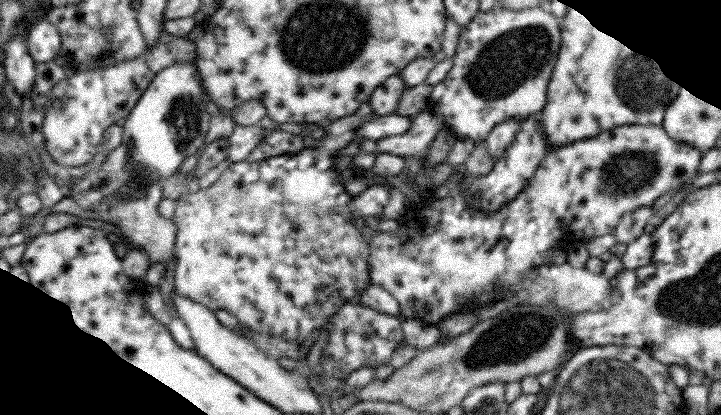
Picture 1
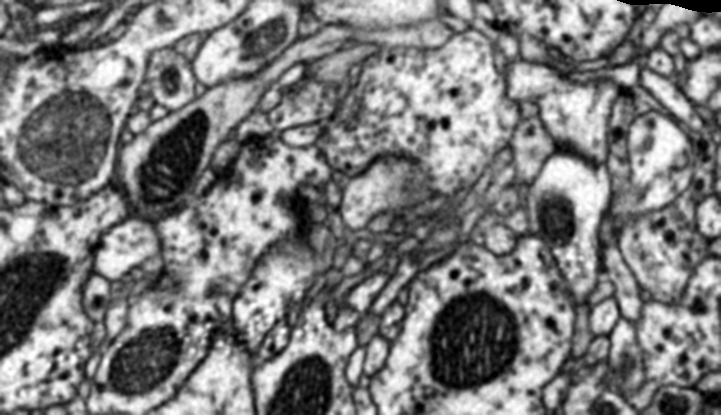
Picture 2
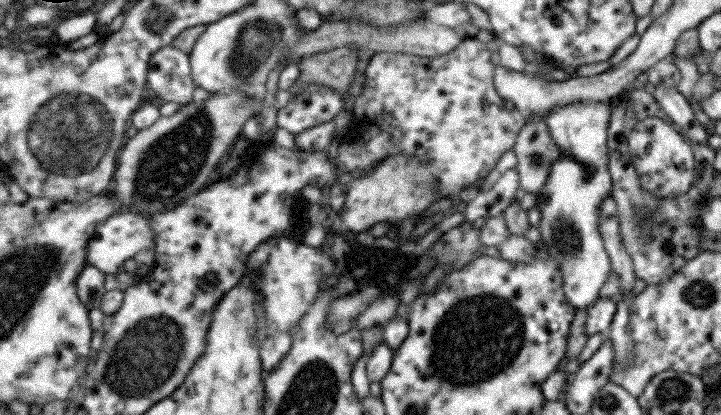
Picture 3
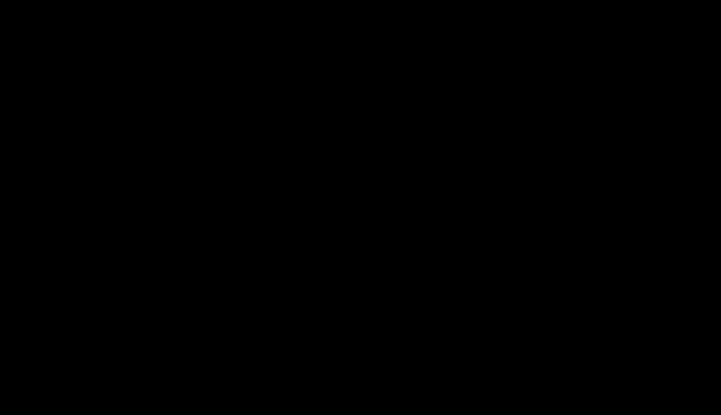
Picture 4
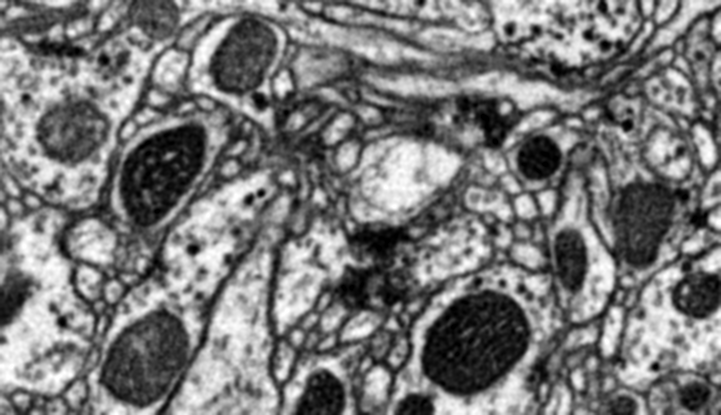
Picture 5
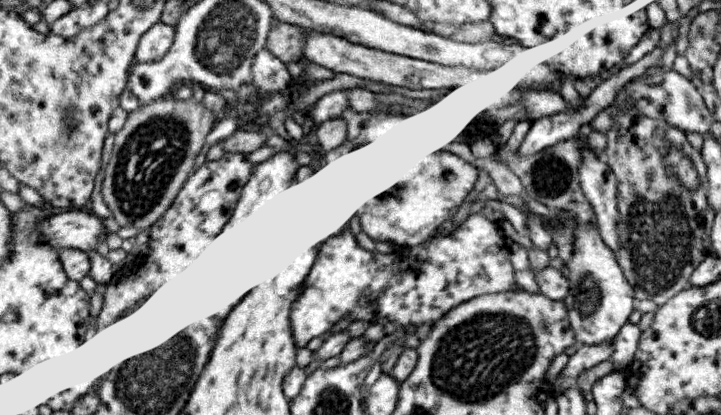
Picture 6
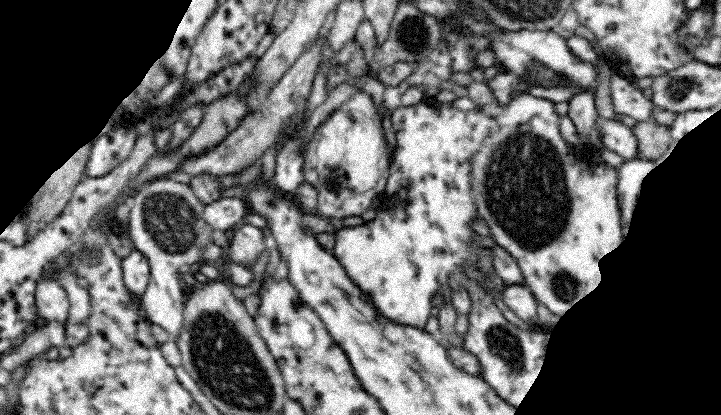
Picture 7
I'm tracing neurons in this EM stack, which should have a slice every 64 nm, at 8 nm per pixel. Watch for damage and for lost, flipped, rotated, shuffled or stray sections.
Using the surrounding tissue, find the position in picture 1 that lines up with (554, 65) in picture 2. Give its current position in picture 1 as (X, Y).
(124, 237)

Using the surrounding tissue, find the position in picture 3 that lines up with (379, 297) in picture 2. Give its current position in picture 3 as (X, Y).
(379, 300)

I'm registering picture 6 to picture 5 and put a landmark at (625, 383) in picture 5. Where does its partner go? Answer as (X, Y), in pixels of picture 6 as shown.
(637, 403)

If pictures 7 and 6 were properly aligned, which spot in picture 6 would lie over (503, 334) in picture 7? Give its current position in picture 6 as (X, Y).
(341, 408)

